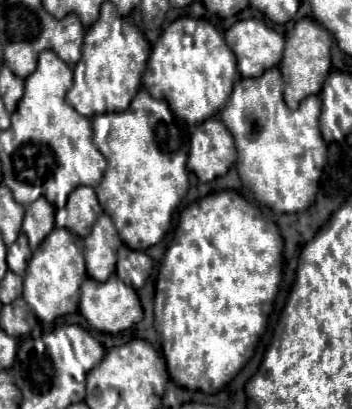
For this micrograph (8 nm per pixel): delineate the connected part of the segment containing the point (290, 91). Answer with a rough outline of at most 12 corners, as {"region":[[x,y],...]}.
{"region":[[311,17],[285,35],[279,69],[289,109],[331,69],[329,31]]}

